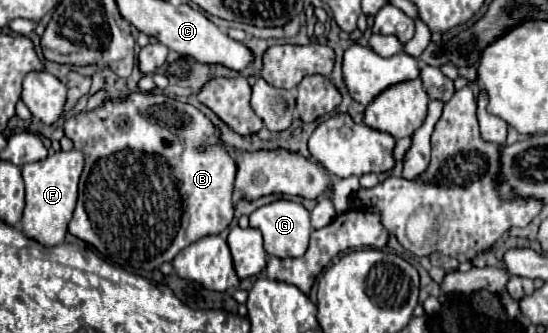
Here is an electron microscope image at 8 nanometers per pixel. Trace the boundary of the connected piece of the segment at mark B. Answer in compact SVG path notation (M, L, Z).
M132 93L126 99L116 99L116 101L106 101L102 107L88 111L88 113L80 113L74 115L70 119L64 121L64 133L66 137L74 143L74 149L80 149L86 157L86 165L80 177L80 187L78 187L78 205L74 211L74 217L68 225L68 231L94 245L100 255L110 261L112 265L118 265L122 269L144 269L144 271L152 271L158 269L162 263L172 261L176 257L176 253L180 253L184 247L188 247L190 243L206 237L206 235L218 235L224 229L228 229L232 217L234 217L234 205L232 205L232 183L236 177L236 163L230 157L230 153L226 151L226 147L220 143L220 133L218 129L192 105L188 103L180 103L176 99L158 95L158 93Z

